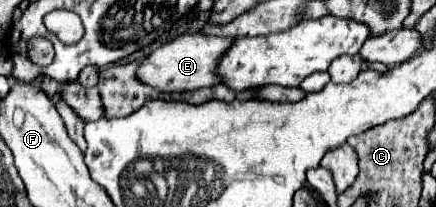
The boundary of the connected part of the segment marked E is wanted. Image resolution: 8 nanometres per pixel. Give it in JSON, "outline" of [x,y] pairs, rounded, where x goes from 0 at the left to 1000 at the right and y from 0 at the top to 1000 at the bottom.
{"outline":[[[420,164],[401,193],[365,222],[356,251],[342,261],[342,280],[323,309],[314,367],[323,396],[360,425],[365,444],[424,444],[424,435],[452,435],[466,415],[493,415],[498,367],[489,367],[489,309],[498,309],[498,271],[525,232],[525,213],[544,184],[498,184],[498,174],[470,174],[470,164]]]}

